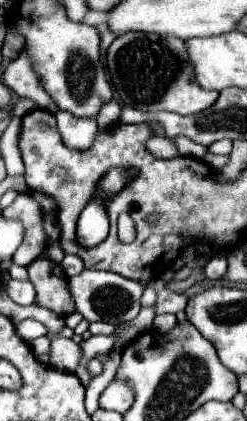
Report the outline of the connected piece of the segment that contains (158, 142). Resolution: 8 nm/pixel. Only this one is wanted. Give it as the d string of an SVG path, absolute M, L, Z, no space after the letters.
M152 136L148 140L148 150L158 158L176 158L176 156L180 156L174 142L170 142L166 138L160 138L160 136Z

